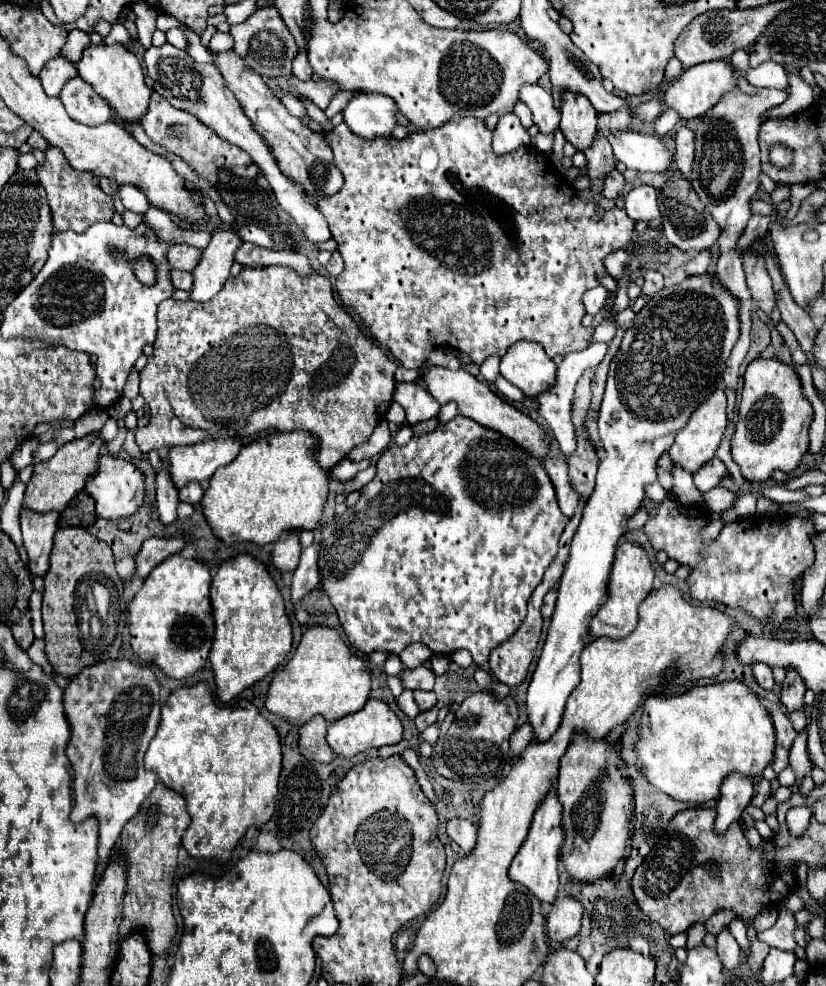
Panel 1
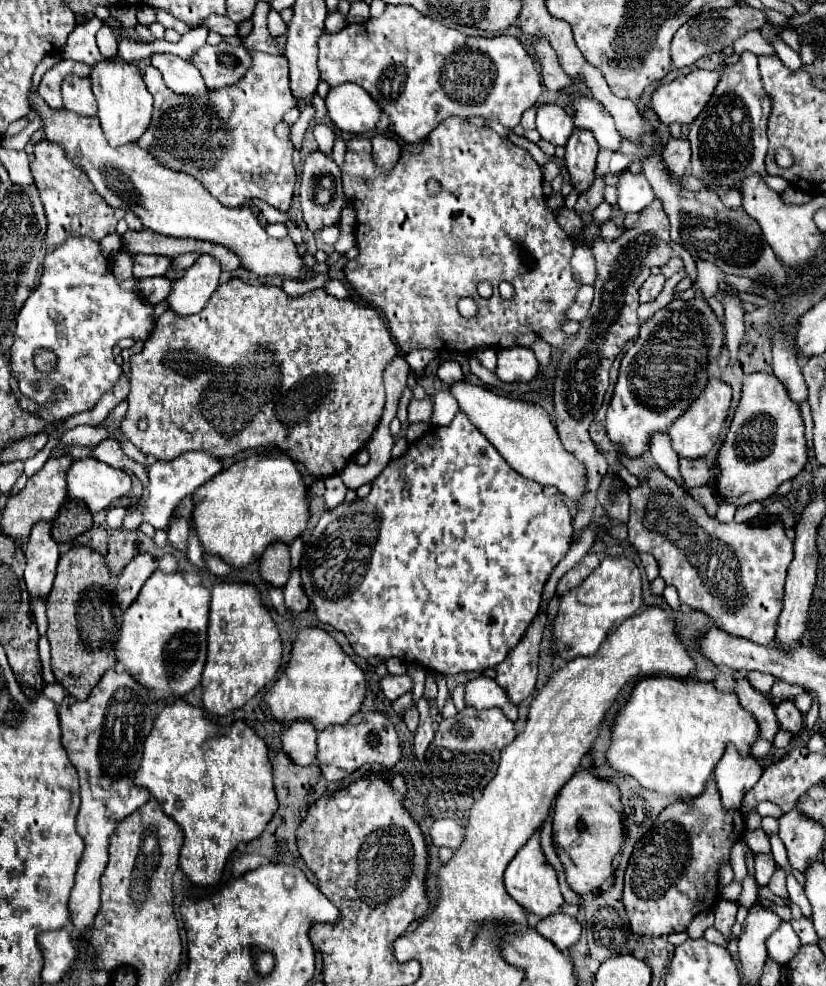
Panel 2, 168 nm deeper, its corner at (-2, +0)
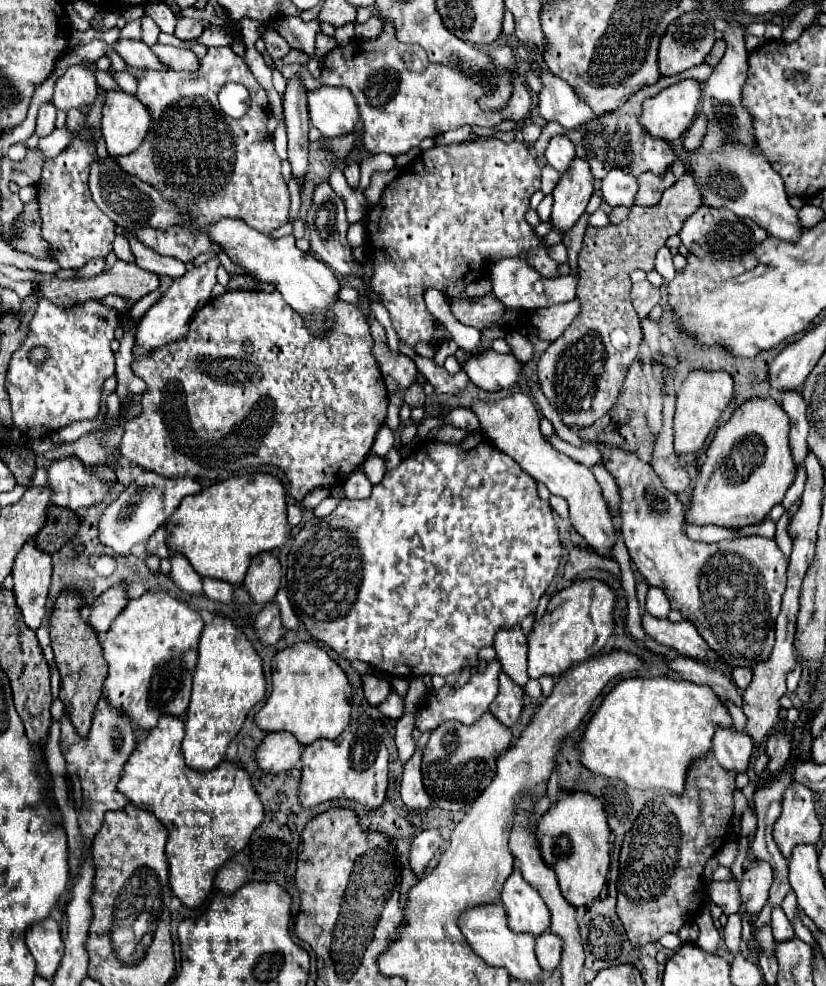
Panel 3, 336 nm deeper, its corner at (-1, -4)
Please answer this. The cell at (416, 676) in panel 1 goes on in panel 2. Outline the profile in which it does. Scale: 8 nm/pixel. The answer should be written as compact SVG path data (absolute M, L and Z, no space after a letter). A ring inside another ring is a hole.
M387 674L385 678L379 680L379 686L381 686L381 690L383 690L383 696L393 702L393 700L397 700L401 694L411 692L413 682L411 682L411 678L409 678L407 674L403 674L403 676L391 676L391 674Z

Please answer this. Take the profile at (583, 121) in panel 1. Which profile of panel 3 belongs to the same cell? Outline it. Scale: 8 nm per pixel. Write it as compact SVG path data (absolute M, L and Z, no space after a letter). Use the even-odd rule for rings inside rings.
M576 156L552 192L554 208L550 222L554 228L566 232L570 226L574 226L574 222L584 214L592 192L594 176L590 172L590 164Z

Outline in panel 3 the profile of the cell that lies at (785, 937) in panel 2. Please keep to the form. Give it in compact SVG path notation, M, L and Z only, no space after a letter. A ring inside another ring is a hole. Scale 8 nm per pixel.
M774 908L772 910L772 934L774 934L776 942L786 942L786 940L790 940L790 938L796 936L794 928L788 922L786 914L782 912L782 908Z

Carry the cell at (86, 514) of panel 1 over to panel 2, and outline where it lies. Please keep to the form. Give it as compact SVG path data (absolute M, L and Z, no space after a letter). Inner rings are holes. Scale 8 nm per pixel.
M67 500L51 524L51 536L59 544L71 542L73 538L89 530L91 524L93 524L93 518L87 506L79 500Z

